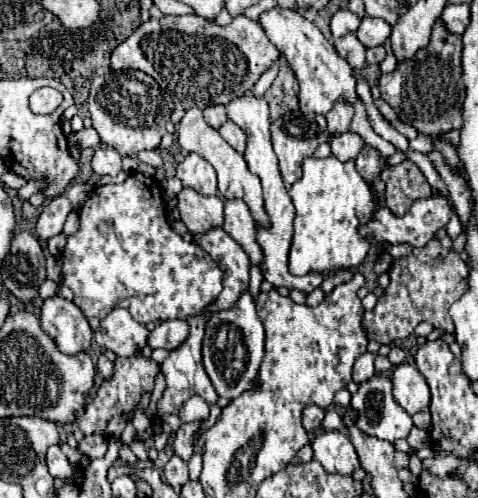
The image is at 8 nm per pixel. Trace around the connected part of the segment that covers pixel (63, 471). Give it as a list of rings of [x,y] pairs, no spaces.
[[[50,446],[48,448],[48,454],[46,454],[46,462],[48,462],[48,470],[54,478],[70,478],[74,474],[74,468],[72,464],[68,462],[68,458],[62,454],[60,446]]]

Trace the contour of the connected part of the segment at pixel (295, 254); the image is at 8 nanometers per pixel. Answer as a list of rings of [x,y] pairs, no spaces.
[[[334,156],[324,160],[306,158],[302,164],[302,178],[290,186],[288,194],[296,206],[290,246],[290,272],[294,276],[306,276],[310,272],[328,274],[342,268],[356,268],[364,262],[370,242],[362,240],[358,226],[370,220],[374,200],[372,188],[356,172],[354,160],[340,162]]]

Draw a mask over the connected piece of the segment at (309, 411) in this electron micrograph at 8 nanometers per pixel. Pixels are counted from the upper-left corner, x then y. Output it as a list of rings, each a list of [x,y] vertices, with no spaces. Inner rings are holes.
[[[306,406],[306,410],[302,412],[302,424],[304,428],[312,434],[312,432],[318,432],[320,426],[322,426],[322,420],[324,420],[324,410],[320,406]]]

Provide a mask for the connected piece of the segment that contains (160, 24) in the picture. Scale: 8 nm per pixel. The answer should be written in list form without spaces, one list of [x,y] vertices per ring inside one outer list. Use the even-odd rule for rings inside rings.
[[[164,16],[160,20],[152,18],[144,22],[134,34],[118,46],[112,54],[112,70],[142,70],[150,74],[172,98],[174,102],[180,100],[180,106],[184,110],[188,108],[200,108],[204,110],[210,104],[228,104],[234,98],[244,96],[250,92],[250,88],[256,84],[256,80],[280,58],[276,46],[266,38],[266,32],[262,26],[246,16],[234,18],[228,26],[218,26],[202,16]],[[236,48],[242,52],[242,56],[236,56]]]

